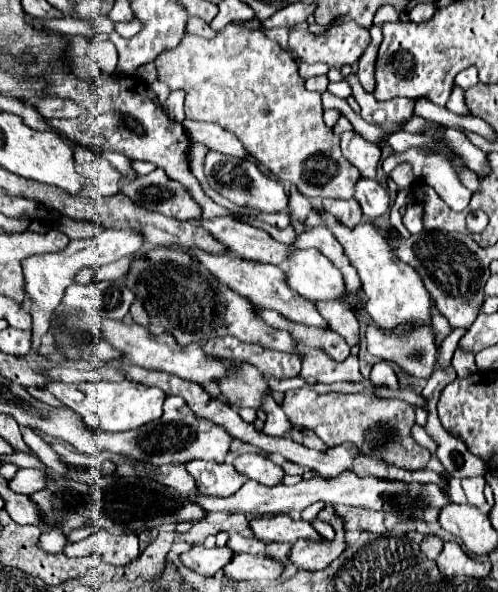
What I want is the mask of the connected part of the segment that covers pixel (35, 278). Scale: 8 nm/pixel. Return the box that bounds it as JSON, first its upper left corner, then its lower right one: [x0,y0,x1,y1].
[23,229,145,351]

